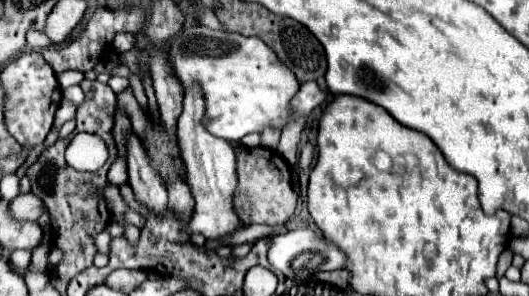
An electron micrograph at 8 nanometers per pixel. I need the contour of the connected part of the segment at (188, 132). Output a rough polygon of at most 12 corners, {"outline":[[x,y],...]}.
{"outline":[[197,88],[185,90],[177,138],[195,198],[189,234],[241,226],[233,146],[207,132]]}

